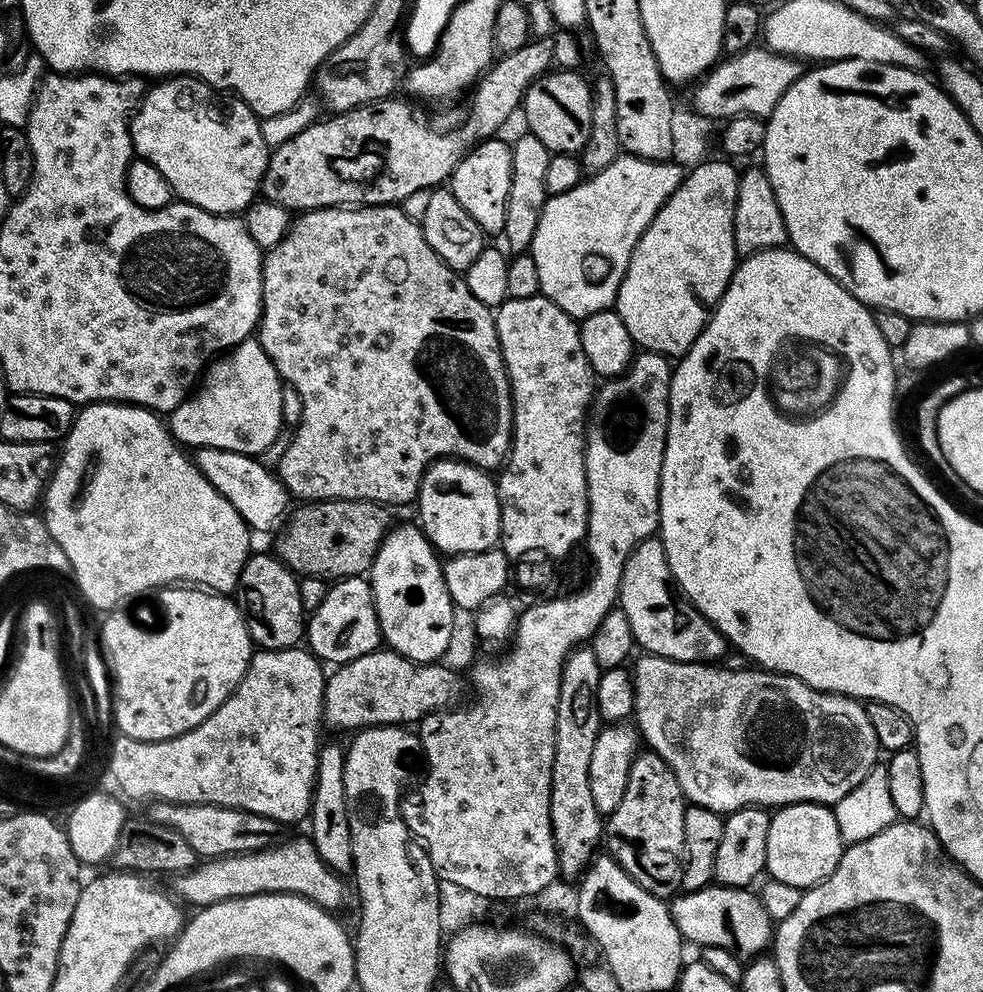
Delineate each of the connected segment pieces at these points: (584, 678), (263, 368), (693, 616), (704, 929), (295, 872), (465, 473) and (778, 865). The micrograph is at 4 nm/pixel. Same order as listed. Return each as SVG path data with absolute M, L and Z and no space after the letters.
M577 646L573 648L572 653L566 658L564 669L562 670L562 682L558 690L558 714L556 715L556 737L554 738L554 766L552 767L552 789L550 790L550 822L552 823L552 833L554 834L554 846L556 847L556 857L558 858L558 866L560 867L559 875L573 876L579 878L583 876L584 869L592 863L597 855L598 849L601 847L602 837L606 832L606 824L602 819L602 814L598 810L598 806L594 806L594 797L590 790L590 758L594 754L594 742L598 742L598 734L602 727L600 719L600 711L598 710L598 682L602 669L598 666L598 658L594 658L594 650L591 646Z
M249 338L237 344L235 348L225 351L223 355L213 359L207 365L198 387L187 400L183 400L171 412L166 423L172 437L189 449L217 448L259 457L260 452L267 453L271 449L274 438L281 435L284 424L282 418L282 390L284 387L274 362L270 362L266 350L262 350L259 339Z
M659 535L643 540L626 558L618 607L626 614L636 644L644 647L645 653L695 664L719 661L719 656L729 651L730 645L723 634L676 587Z
M709 886L699 888L697 892L684 892L671 901L672 918L677 924L683 939L700 944L704 948L725 948L741 958L756 958L761 955L764 947L774 940L774 921L764 909L761 897L744 886Z
M301 834L297 840L284 840L257 852L239 852L233 856L217 856L197 863L188 872L175 877L176 892L185 905L196 904L197 909L217 904L219 900L233 900L243 896L261 896L267 892L281 892L291 896L301 896L317 904L330 913L338 908L355 909L358 904L355 883L335 872L314 850L311 839Z
M455 458L433 460L420 483L419 504L419 523L432 547L441 553L480 552L497 547L500 507L495 479L485 469Z
M785 804L771 813L770 834L766 834L767 875L801 890L815 888L838 866L845 850L838 834L835 811L827 804Z

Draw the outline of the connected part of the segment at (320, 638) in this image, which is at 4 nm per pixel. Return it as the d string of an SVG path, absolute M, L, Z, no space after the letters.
M346 576L329 587L326 598L322 598L322 606L307 617L306 644L317 660L329 660L332 666L348 664L354 658L362 658L362 654L370 654L381 647L372 586L364 576Z

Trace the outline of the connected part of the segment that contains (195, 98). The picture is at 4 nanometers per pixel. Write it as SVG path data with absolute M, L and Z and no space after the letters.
M194 76L164 78L153 84L156 85L145 94L144 100L142 96L130 121L135 155L157 168L172 187L172 195L177 201L193 204L216 216L243 213L261 191L270 155L268 143L262 138L261 117L250 110L245 100L239 99L238 120L232 120L231 110L216 100L217 89Z

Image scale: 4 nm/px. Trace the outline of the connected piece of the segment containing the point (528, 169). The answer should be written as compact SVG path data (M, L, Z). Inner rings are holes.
M521 131L517 140L511 141L512 169L510 170L510 194L506 198L506 222L502 240L508 243L507 251L512 254L527 253L532 247L534 230L538 230L538 218L549 198L546 190L546 166L550 166L553 153L534 138L530 131Z

